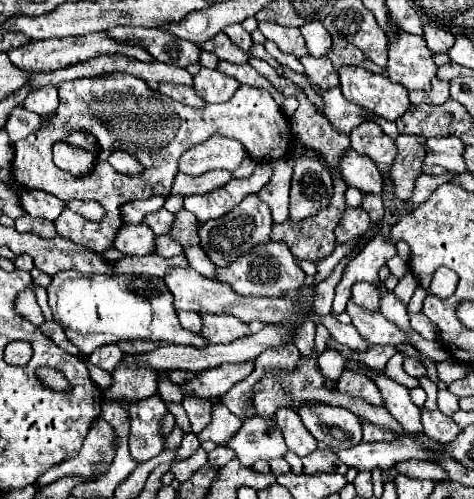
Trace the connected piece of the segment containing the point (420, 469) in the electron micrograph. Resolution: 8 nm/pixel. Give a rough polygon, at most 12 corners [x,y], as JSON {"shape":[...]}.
{"shape":[[436,462],[398,464],[394,470],[412,478],[448,480]]}

